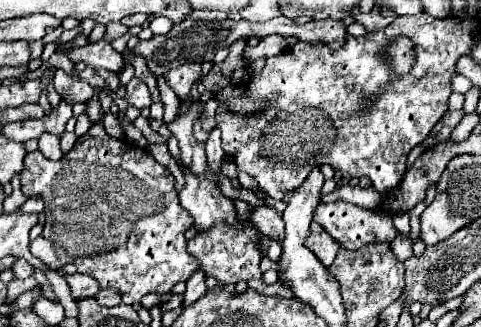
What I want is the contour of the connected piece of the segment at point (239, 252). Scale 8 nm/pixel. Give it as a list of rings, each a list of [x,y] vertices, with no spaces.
[[[219,224],[211,228],[205,234],[199,234],[197,238],[187,242],[187,250],[191,250],[191,256],[199,260],[199,266],[205,274],[217,278],[223,284],[237,284],[239,280],[251,280],[261,278],[259,262],[261,262],[261,250],[259,250],[259,230],[255,226],[249,226],[243,230],[243,234],[231,226]]]

